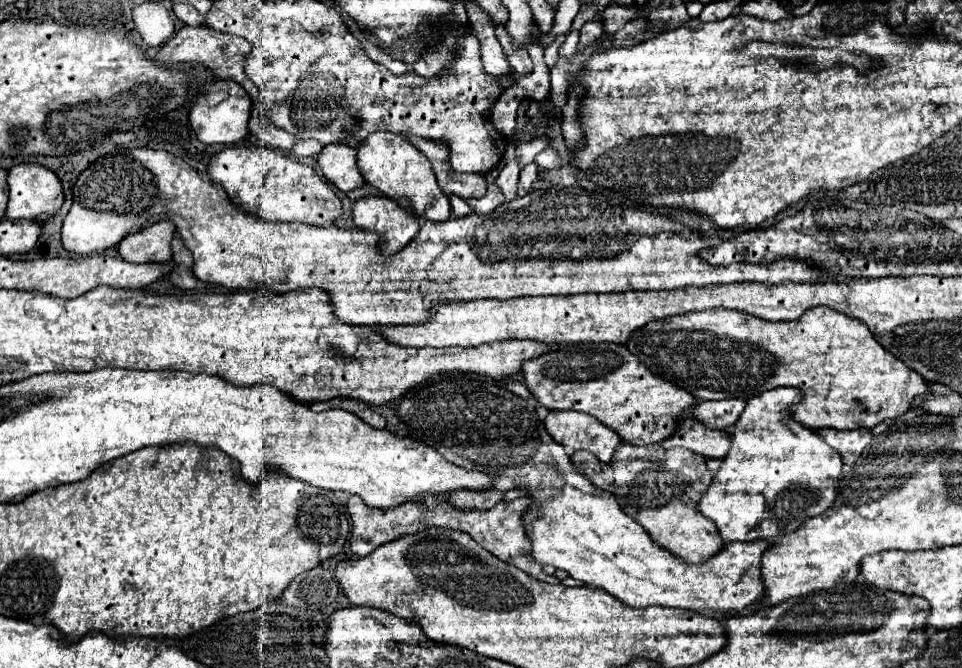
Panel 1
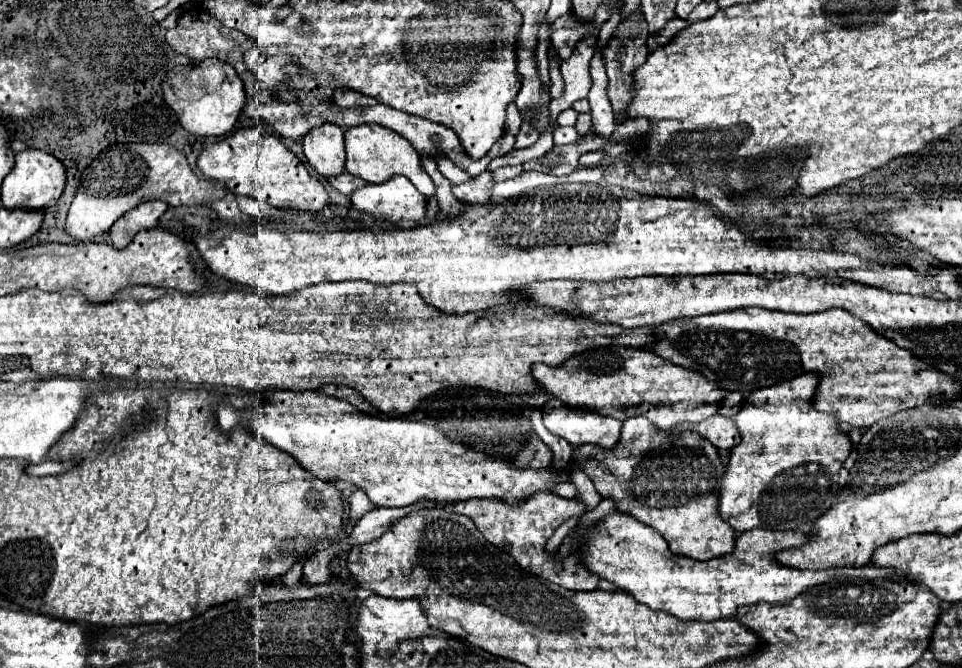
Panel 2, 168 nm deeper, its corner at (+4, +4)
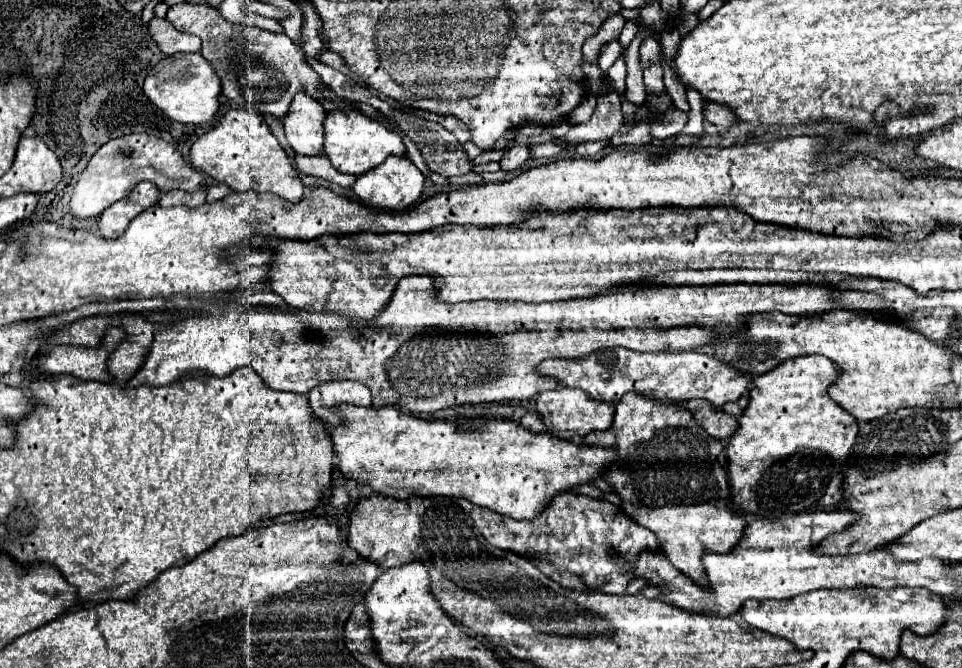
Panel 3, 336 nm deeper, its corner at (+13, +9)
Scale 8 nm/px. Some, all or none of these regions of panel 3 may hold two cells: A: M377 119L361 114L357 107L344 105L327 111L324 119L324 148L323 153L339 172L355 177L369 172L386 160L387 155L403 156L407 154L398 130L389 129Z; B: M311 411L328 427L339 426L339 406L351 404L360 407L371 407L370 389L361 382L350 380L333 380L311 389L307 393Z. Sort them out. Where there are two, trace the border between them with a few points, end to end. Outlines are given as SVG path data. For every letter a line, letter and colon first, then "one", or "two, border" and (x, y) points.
A: one
B: one

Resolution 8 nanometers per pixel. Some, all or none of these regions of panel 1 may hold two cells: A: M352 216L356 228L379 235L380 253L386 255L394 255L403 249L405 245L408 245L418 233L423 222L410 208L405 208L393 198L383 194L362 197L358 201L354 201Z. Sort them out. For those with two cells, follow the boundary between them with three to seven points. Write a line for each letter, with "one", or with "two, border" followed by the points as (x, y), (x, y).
A: one

